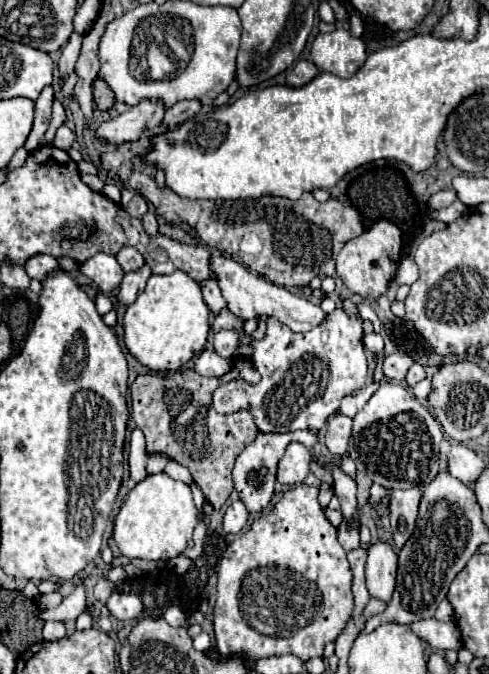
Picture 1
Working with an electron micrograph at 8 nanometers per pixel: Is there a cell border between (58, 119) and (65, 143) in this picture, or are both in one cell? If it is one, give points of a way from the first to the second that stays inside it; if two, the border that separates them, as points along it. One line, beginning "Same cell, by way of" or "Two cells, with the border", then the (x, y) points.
Two cells, with the border (52, 145), (52, 143), (55, 141), (57, 130), (64, 124)

